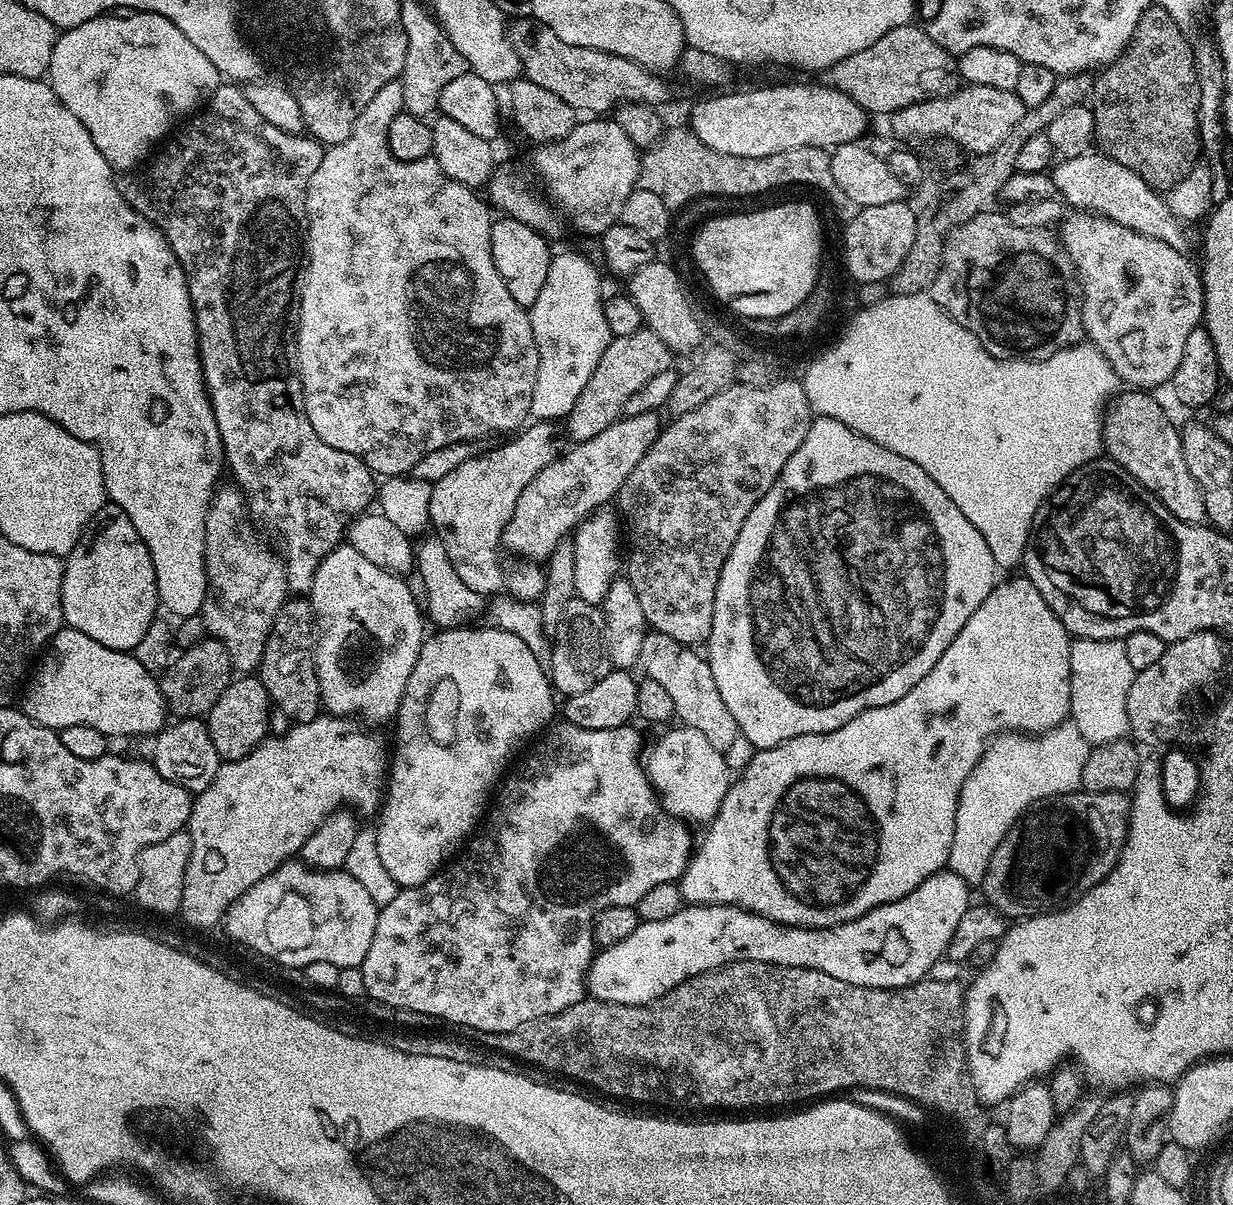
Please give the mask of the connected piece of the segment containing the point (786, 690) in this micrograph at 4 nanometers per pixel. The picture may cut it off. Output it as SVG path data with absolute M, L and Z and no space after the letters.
M816 416L810 430L806 430L806 438L802 438L802 446L790 454L788 464L782 466L774 486L770 486L750 514L746 514L714 590L714 618L706 641L706 659L710 674L714 674L718 694L722 694L722 702L726 702L726 710L734 714L739 735L748 738L755 746L773 748L802 734L838 730L869 707L890 706L890 702L898 702L898 698L913 688L924 673L934 670L934 662L946 654L948 642L958 638L974 610L986 602L998 583L996 572L998 565L994 562L994 554L990 554L990 546L986 546L986 538L978 534L966 514L950 502L950 494L946 494L946 490L942 490L942 486L938 486L918 462L910 462L910 458L902 458L902 454L878 446L878 442L859 436L834 418Z

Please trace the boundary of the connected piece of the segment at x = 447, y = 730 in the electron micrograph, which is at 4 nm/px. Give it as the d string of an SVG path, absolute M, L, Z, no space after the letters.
M476 626L436 630L425 639L394 717L396 752L394 748L390 756L386 795L378 812L380 824L375 829L378 855L400 888L425 884L441 871L445 861L481 823L494 789L513 763L512 755L553 723L552 711L558 708L545 665L534 658L534 650L522 638L493 626L472 627Z

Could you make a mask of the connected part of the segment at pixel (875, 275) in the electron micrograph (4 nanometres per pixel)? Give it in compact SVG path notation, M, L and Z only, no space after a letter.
M904 200L861 208L855 213L857 216L844 228L844 264L857 285L891 281L914 246L916 213L917 209Z

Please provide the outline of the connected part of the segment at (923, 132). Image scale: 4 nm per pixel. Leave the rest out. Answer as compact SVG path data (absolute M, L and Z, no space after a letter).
M964 84L954 94L946 98L934 98L926 102L918 102L906 106L902 110L891 113L892 132L901 136L901 141L912 142L919 136L938 136L951 140L957 149L968 151L972 156L981 156L992 152L1010 130L1022 118L1026 111L1022 98L1010 90L998 90L994 86L978 86Z

